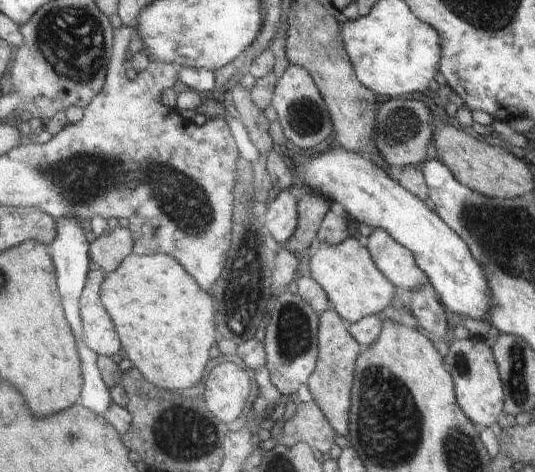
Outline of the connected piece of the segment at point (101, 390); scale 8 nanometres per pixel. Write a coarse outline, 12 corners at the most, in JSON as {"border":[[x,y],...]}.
{"border":[[82,345],[85,388],[80,403],[106,414],[115,401],[98,367],[98,355]]}

